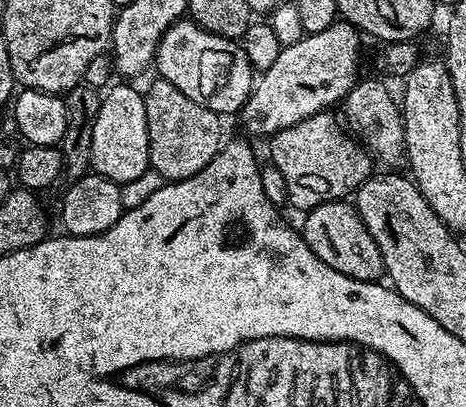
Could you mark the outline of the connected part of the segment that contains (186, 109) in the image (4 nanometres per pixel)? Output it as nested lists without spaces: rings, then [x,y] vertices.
[[[159,78],[153,80],[153,84],[149,88],[143,89],[144,105],[146,106],[146,130],[148,131],[148,162],[150,167],[158,170],[158,174],[162,174],[162,178],[166,182],[185,180],[198,174],[198,170],[202,170],[202,166],[210,163],[214,154],[220,151],[222,147],[222,139],[220,140],[221,117],[214,110],[194,102],[194,98],[186,98],[186,94],[182,94],[182,90],[178,90],[178,86]]]

